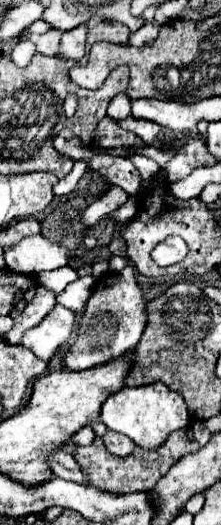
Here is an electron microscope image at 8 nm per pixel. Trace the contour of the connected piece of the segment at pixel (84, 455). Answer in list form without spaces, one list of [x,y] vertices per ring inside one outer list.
[[[185,428],[185,430],[171,432],[157,450],[135,448],[135,452],[129,454],[127,458],[117,458],[105,450],[105,444],[101,438],[95,438],[93,444],[89,446],[75,446],[73,458],[77,460],[85,478],[89,480],[89,486],[103,490],[103,492],[111,492],[111,494],[129,494],[129,492],[151,492],[155,484],[159,482],[159,478],[163,478],[181,456],[189,452],[197,452],[199,448],[201,446],[193,440],[191,430]]]

